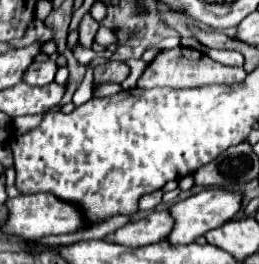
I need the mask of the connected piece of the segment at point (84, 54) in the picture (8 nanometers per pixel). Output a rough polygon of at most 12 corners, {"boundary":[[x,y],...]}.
{"boundary":[[80,44],[74,52],[76,60],[86,66],[92,58],[98,56],[90,48],[82,48]]}

